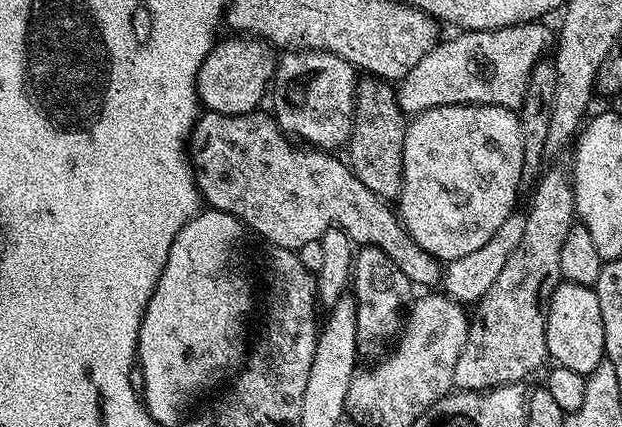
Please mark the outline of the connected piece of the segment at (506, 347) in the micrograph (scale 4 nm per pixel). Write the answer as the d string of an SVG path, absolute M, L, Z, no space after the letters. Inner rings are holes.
M547 168L535 181L537 189L533 192L529 212L524 213L526 225L519 246L515 247L514 253L500 271L499 278L495 279L491 288L475 304L477 313L472 313L467 342L459 354L459 362L455 362L454 389L463 392L483 392L504 384L521 384L541 363L546 363L549 351L545 333L545 313L551 294L557 289L558 284L562 283L559 250L567 239L567 230L571 230L575 222L575 198L570 173L566 169L564 172L561 168Z

